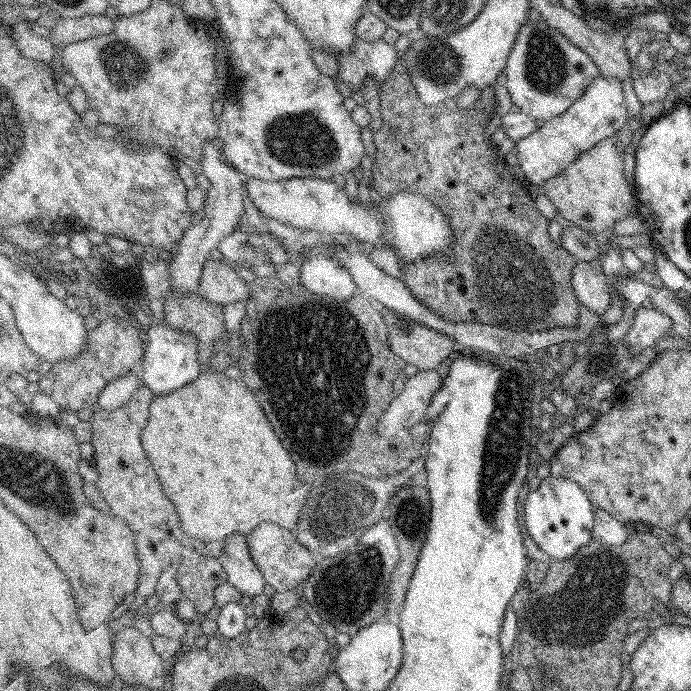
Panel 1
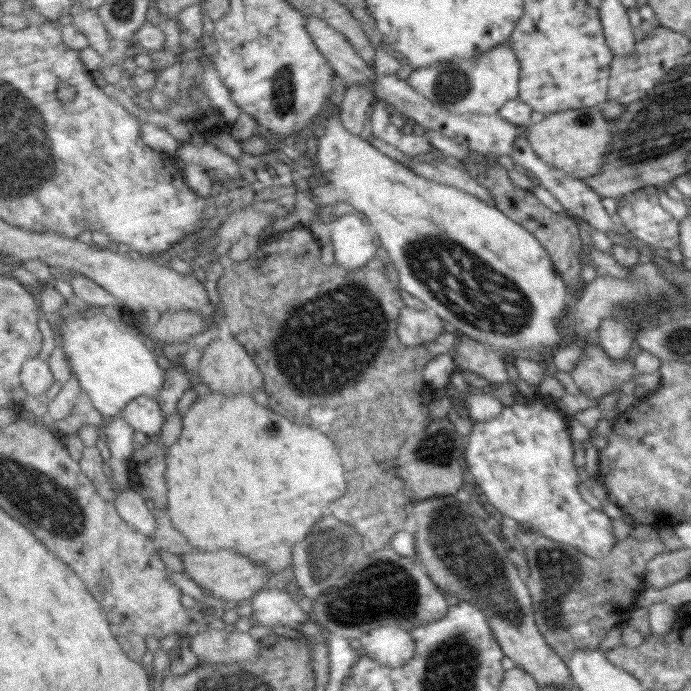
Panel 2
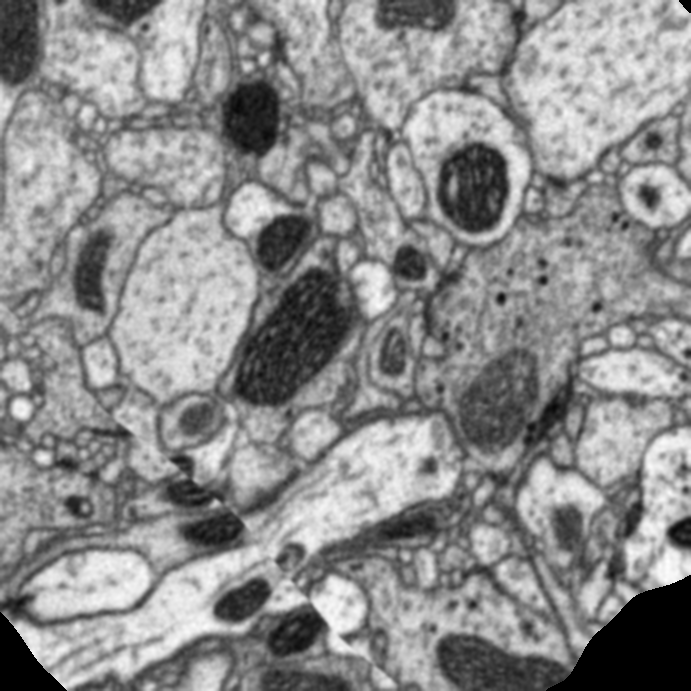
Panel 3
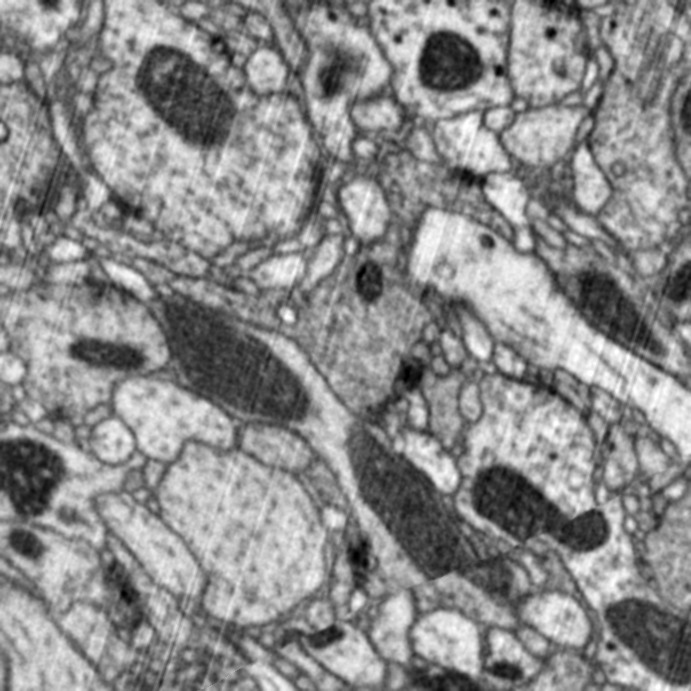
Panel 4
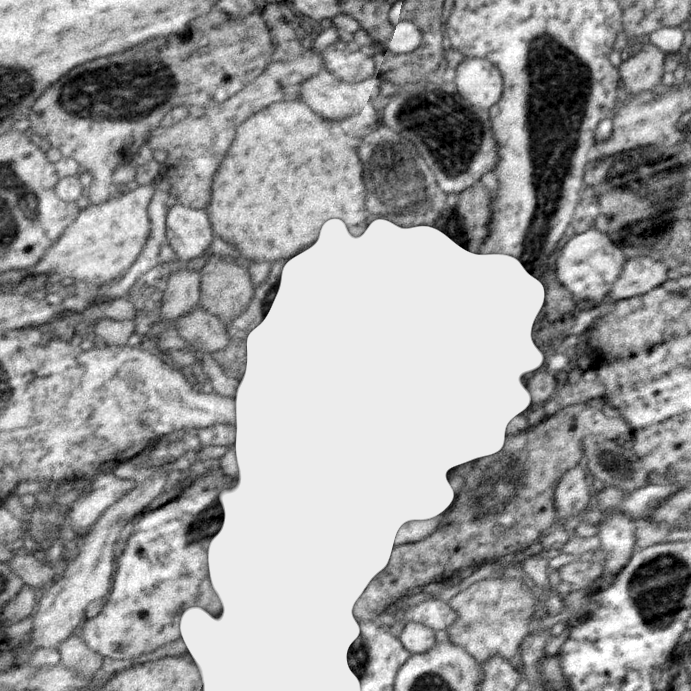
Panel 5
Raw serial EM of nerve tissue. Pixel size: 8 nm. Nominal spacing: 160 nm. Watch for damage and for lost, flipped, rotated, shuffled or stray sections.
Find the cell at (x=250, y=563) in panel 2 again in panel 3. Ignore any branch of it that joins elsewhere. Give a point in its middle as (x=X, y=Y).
(x=155, y=458)

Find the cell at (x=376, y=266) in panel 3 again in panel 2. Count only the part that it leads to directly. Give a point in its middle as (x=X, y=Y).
(x=353, y=248)

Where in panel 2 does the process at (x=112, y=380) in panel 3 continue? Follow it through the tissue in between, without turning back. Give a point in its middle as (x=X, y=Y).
(x=273, y=608)

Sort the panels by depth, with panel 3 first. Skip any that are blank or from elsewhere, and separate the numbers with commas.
3, 1, 5, 2, 4

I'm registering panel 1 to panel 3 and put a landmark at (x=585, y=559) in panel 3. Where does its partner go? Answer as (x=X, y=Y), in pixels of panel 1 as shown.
(x=688, y=293)

